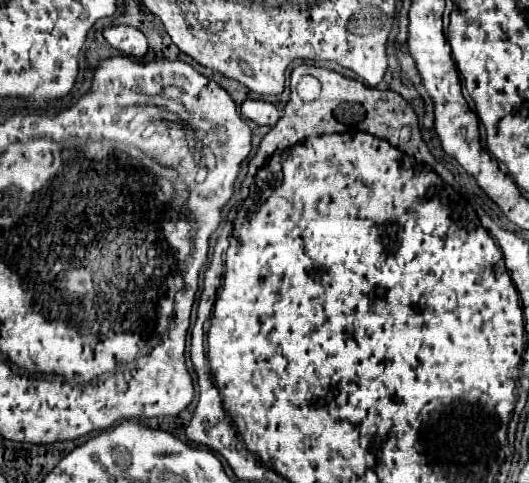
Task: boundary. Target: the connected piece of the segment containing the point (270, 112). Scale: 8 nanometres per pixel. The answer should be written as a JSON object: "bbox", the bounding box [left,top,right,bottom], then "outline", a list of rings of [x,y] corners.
{"bbox":[241,99,281,127],"outline":[[[247,99],[241,105],[241,113],[243,113],[243,117],[255,121],[257,125],[267,125],[267,127],[273,127],[281,117],[281,113],[275,105],[267,103],[267,101],[251,101],[251,99]]]}

